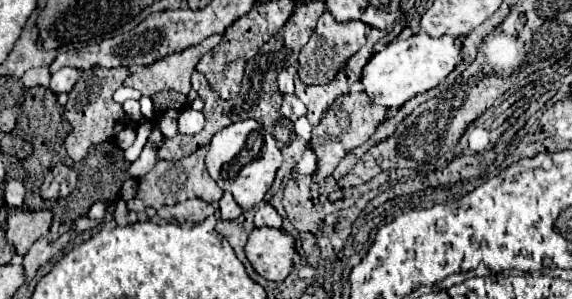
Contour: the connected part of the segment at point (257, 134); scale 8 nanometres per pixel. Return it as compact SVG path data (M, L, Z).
M254 119L236 121L230 127L224 127L212 137L206 153L206 169L210 177L218 183L222 191L232 193L232 197L244 211L252 209L264 199L274 183L280 165L282 153L278 149L278 141L264 129L264 125Z

